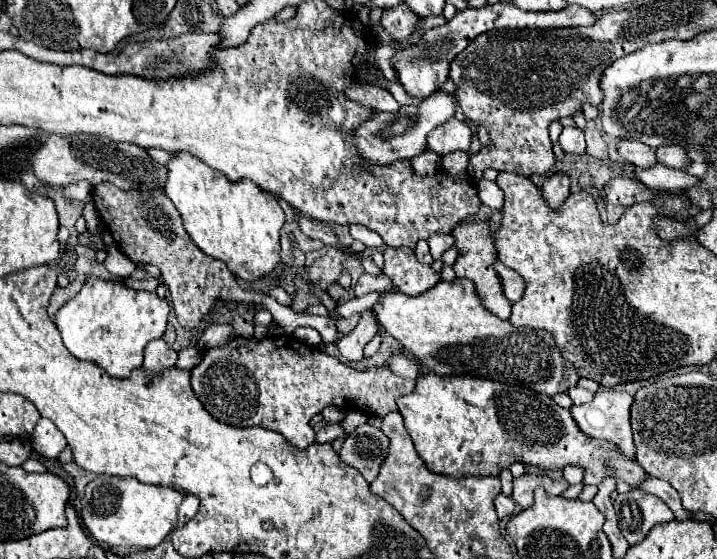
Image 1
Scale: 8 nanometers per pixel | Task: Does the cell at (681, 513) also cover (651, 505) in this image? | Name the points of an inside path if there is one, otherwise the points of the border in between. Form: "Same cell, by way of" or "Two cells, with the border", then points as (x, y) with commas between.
Two cells, with the border (640, 488), (646, 493), (651, 493), (662, 499), (674, 512), (675, 520)

